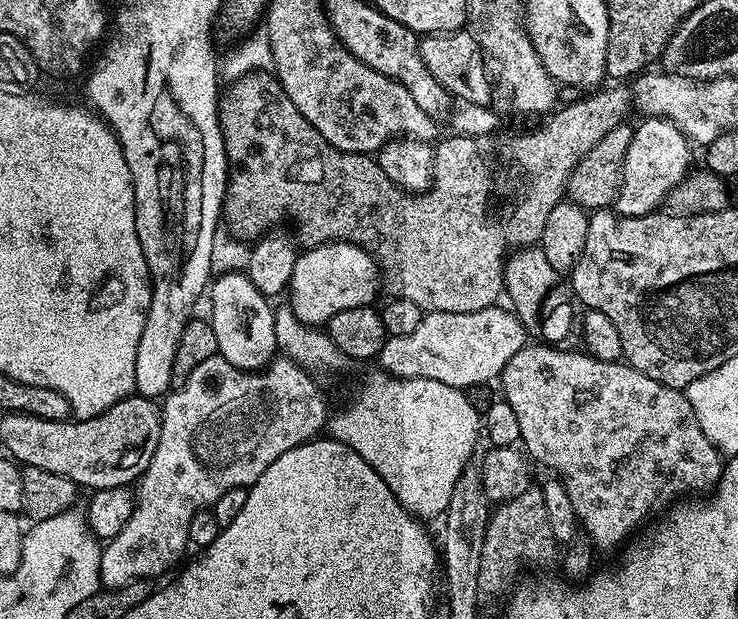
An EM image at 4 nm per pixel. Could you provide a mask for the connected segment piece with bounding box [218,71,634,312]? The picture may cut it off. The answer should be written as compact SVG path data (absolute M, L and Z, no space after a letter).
M271 71L246 73L246 75L231 81L227 86L229 88L225 92L223 89L218 96L218 115L220 118L220 129L224 135L224 150L228 154L228 162L231 165L228 189L224 191L224 206L222 209L222 220L228 232L238 240L252 242L265 234L271 233L275 229L272 228L275 224L280 224L283 220L292 220L293 226L296 227L297 237L295 236L295 239L301 245L328 244L331 240L345 240L348 244L357 244L359 248L365 248L375 258L376 265L380 267L382 273L382 284L386 292L388 288L387 295L392 298L398 296L406 298L410 302L414 302L419 308L424 309L425 312L477 312L483 308L493 307L499 301L496 299L499 296L501 299L504 292L504 262L509 255L510 249L513 246L532 246L539 241L542 230L546 230L546 217L550 214L550 210L554 210L554 206L558 206L560 201L565 199L566 185L574 166L578 166L578 162L583 156L590 150L594 150L594 146L598 142L602 142L602 138L606 138L606 134L610 134L610 130L614 130L614 126L625 123L627 116L624 115L628 111L632 112L634 108L633 89L627 83L616 82L608 86L612 88L601 87L599 90L589 91L587 94L573 100L571 104L557 107L545 119L549 120L541 128L536 128L533 132L524 132L521 136L514 137L512 140L512 176L516 180L524 180L524 192L518 193L513 198L511 216L510 213L503 212L498 205L492 204L492 171L496 168L496 155L500 152L500 144L498 141L492 140L493 137L491 135L466 136L452 134L449 140L442 141L443 139L441 139L434 148L431 184L428 185L424 192L405 192L403 188L399 188L390 178L386 178L382 166L377 164L371 155L362 152L343 152L332 146L330 142L326 142L326 138L322 138L322 134L318 134L318 130L314 130L314 126L310 126L310 122L306 122L306 118L302 118L298 106L294 106L294 102L290 102L286 90L280 85L279 80L276 79Z

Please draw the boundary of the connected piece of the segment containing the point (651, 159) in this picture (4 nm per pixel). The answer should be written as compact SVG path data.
M648 116L640 121L641 124L637 123L632 130L630 150L626 150L624 174L620 181L620 194L614 205L615 211L622 216L645 216L647 212L657 211L661 207L660 202L671 197L672 191L683 182L693 167L691 166L693 145L674 122L656 116Z

